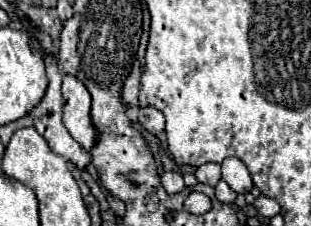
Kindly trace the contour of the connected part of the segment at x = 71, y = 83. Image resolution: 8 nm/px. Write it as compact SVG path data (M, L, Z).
M73 75L63 77L63 123L71 137L87 151L97 143L99 131L91 119L91 95Z

